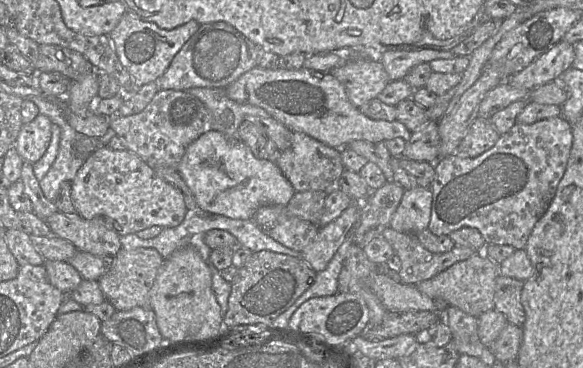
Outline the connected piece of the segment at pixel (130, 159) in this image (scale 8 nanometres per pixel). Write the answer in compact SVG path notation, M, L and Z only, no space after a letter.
M107 146L99 147L82 164L71 182L70 197L76 212L84 219L103 217L108 227L119 236L137 233L152 226L172 228L180 225L186 215L187 207L182 194L171 184L160 178L154 169L135 153L113 150Z

